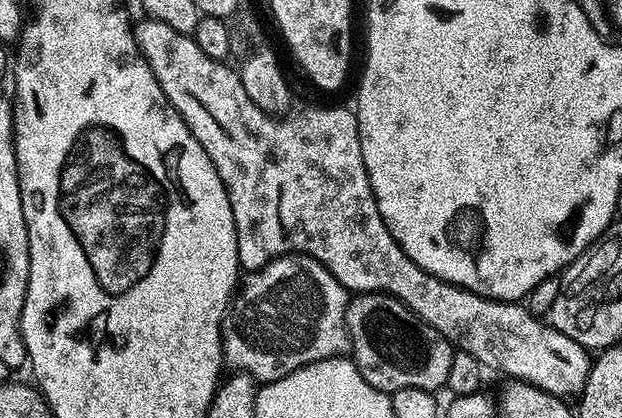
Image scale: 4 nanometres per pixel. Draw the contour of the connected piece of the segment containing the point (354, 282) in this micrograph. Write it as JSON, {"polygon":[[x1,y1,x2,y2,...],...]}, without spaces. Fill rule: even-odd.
{"polygon":[[143,18,139,25,136,23,133,33,140,54,149,62,157,82,161,82,161,90,165,90,169,102,179,111,181,118,189,126,193,138,197,138,197,142,201,142,201,146,205,150,205,154,209,154,221,182,227,187,229,206,233,210,233,222,237,230,237,258,239,259,240,269,247,272,257,272,270,263,271,260,278,260,281,256,289,256,295,253,312,256,317,262,321,262,321,266,325,266,331,271,333,278,337,278,337,282,341,282,348,293,386,292,388,296,396,296,409,310,413,310,429,326,433,326,433,330,437,330,442,334,458,351,473,354,473,358,477,358,483,363,484,369,496,368,497,371,511,376,507,378,512,381,532,384,535,388,552,392,554,396,571,398,571,395,574,397,576,394,582,393,587,381,587,371,591,368,592,361,588,349,582,348,580,344,575,344,573,338,561,334,556,328,551,327,550,323,534,316,522,303,490,300,488,296,478,296,476,292,471,292,467,288,445,282,441,278,421,270,421,266,417,266,417,262,413,262,413,258,409,258,409,254,405,254,405,250,401,250,401,246,395,241,393,234,389,234,389,230,381,218,381,210,377,210,377,202,371,189,371,179,365,170,365,162,361,158,359,118,352,109,350,112,347,108,311,108,308,112,301,113,296,120,272,118,266,112,262,112,251,101,249,94,245,94,245,86,239,80,238,71,228,68,224,61,209,58,205,54,205,50,201,50,201,46,197,46,197,42,191,36,173,30,173,26,165,26,165,22,157,22,150,18]]}

